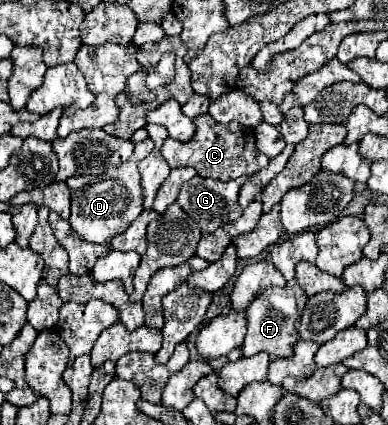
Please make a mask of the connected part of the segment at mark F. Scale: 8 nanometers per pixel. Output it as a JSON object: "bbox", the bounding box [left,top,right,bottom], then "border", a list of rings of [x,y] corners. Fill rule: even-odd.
{"bbox":[242,283,308,359],"border":[[[292,283],[292,287],[272,287],[262,291],[246,309],[246,321],[248,321],[248,333],[242,343],[242,355],[252,357],[260,351],[266,351],[274,359],[288,359],[294,355],[294,345],[298,343],[296,333],[296,321],[298,315],[302,315],[302,307],[308,301],[306,293],[298,287],[298,283]]]}

